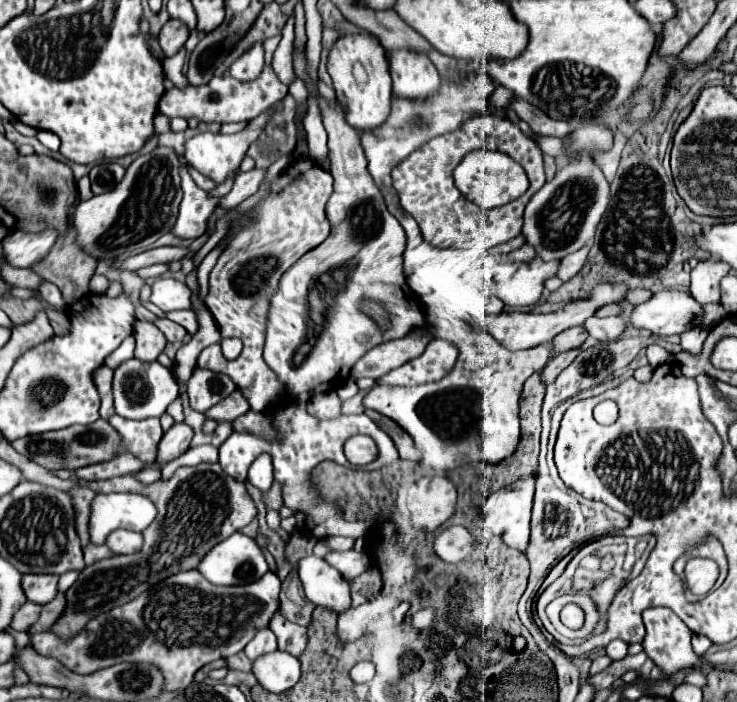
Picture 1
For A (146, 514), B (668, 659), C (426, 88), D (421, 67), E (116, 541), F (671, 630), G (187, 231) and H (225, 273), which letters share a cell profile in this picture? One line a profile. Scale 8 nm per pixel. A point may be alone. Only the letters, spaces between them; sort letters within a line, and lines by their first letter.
A
B F
C D
E
G
H

